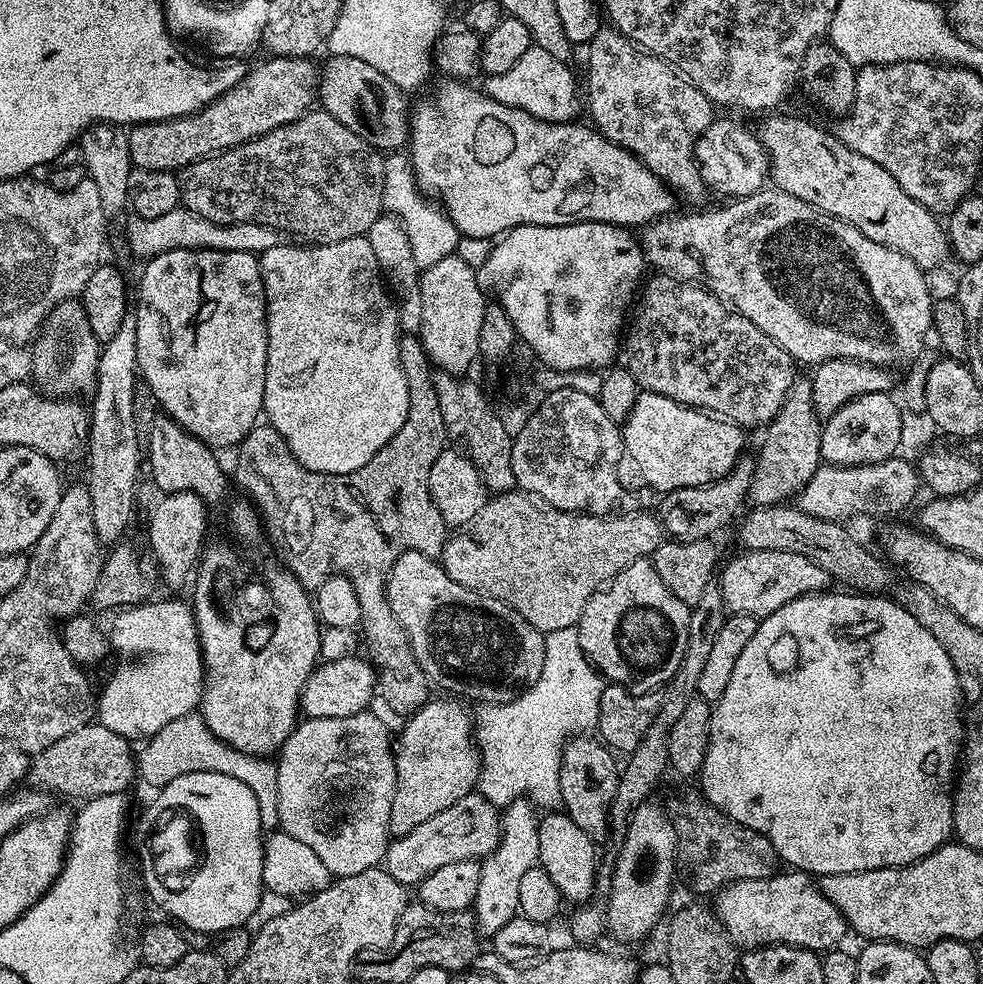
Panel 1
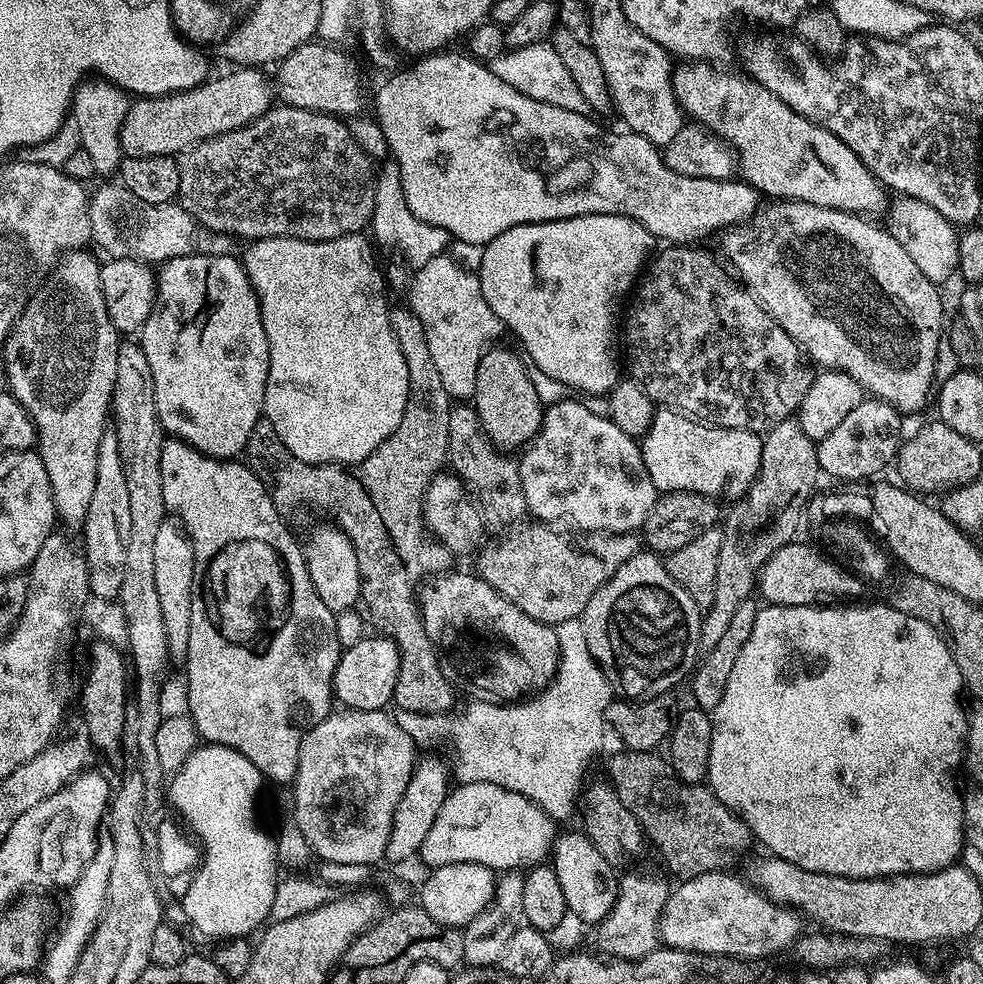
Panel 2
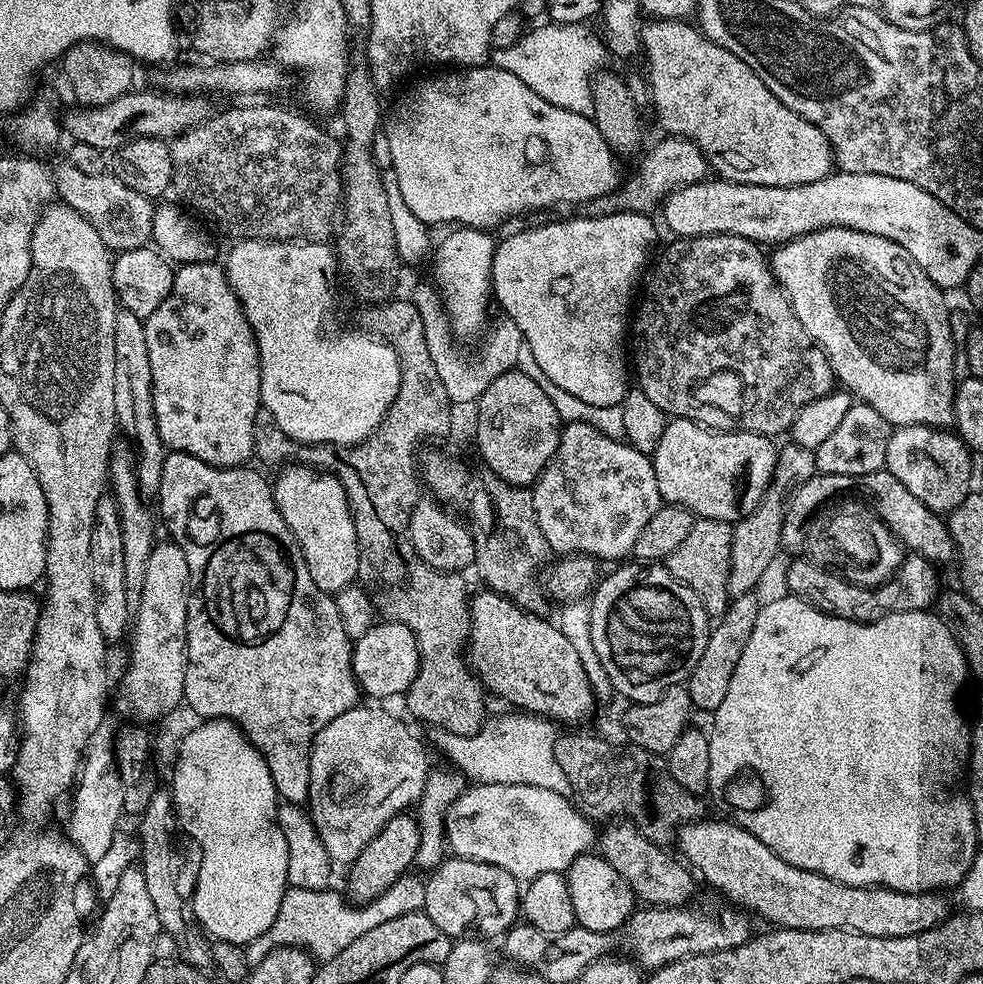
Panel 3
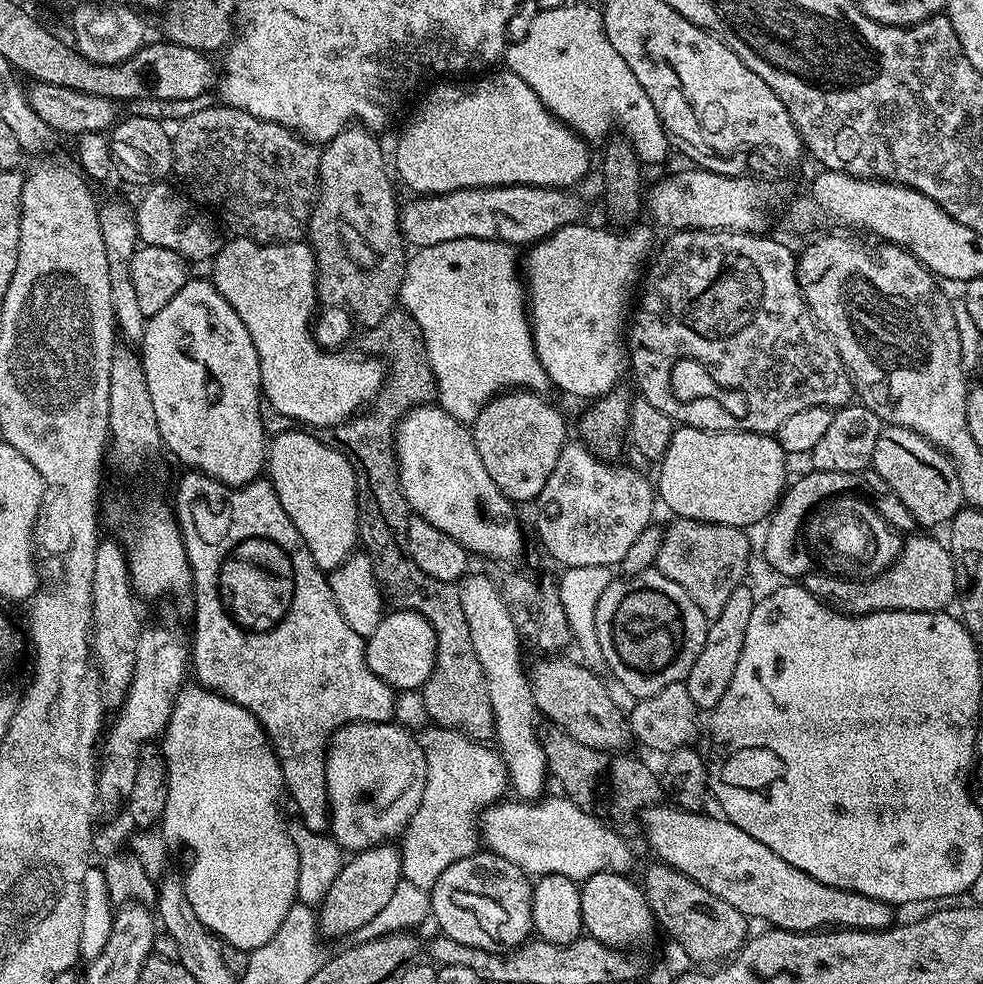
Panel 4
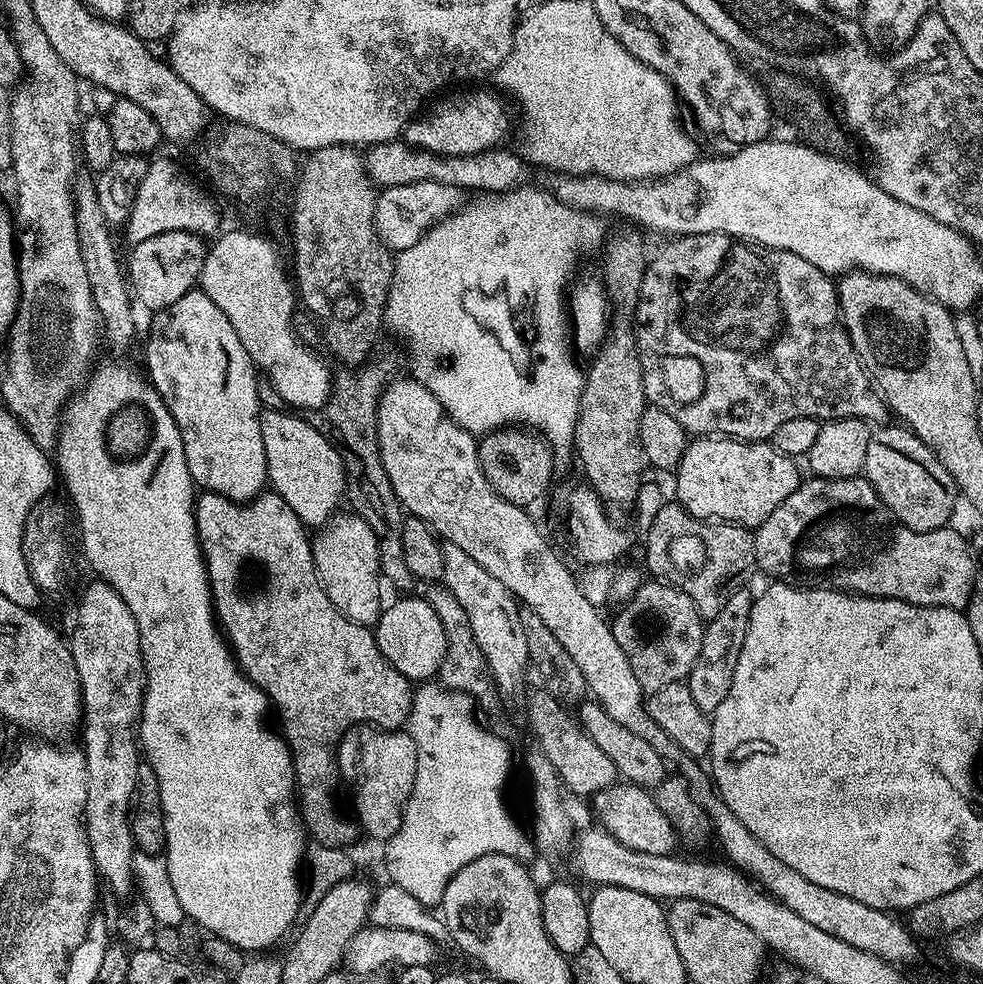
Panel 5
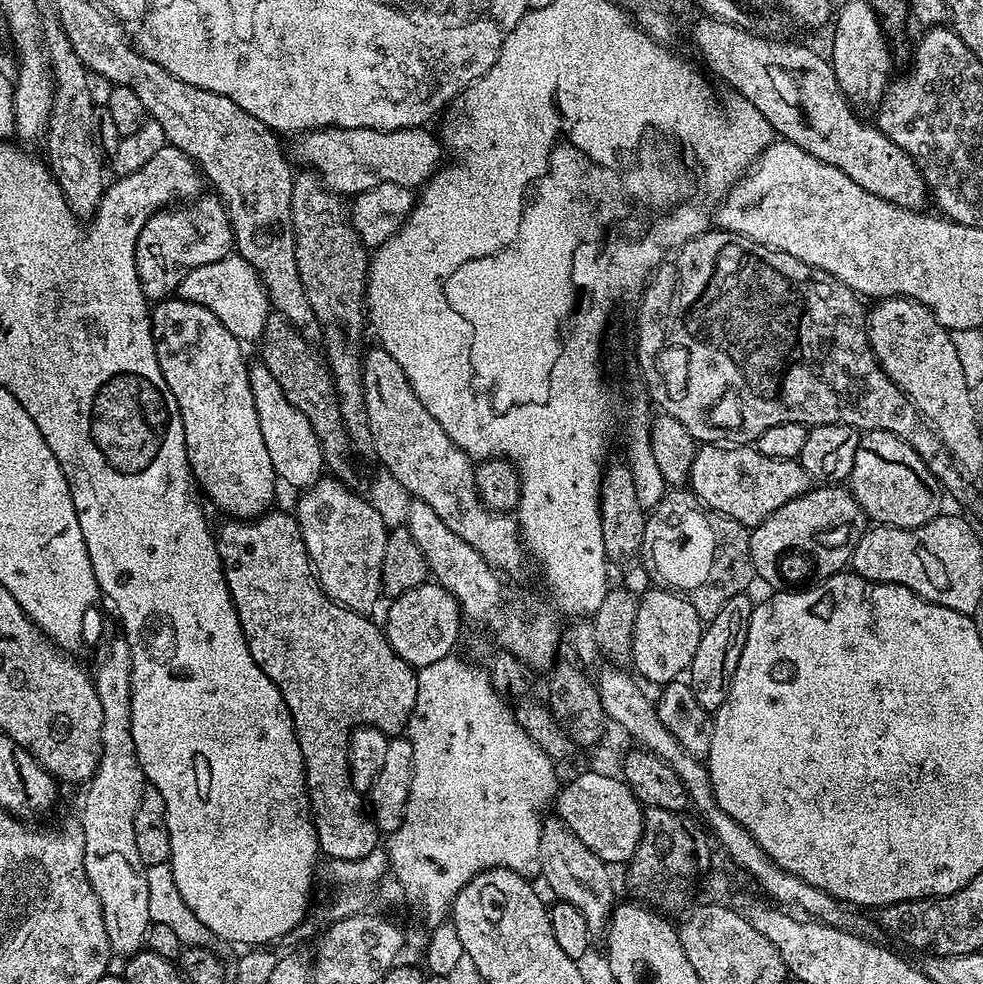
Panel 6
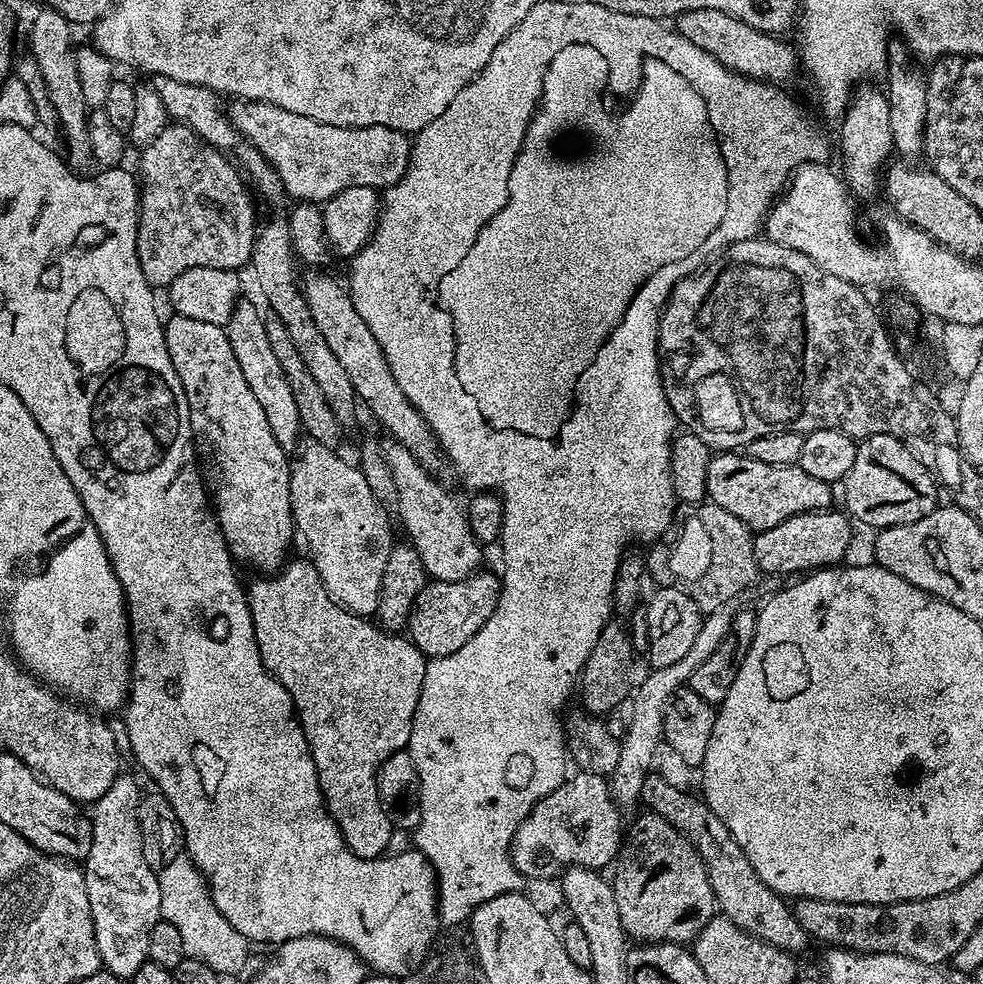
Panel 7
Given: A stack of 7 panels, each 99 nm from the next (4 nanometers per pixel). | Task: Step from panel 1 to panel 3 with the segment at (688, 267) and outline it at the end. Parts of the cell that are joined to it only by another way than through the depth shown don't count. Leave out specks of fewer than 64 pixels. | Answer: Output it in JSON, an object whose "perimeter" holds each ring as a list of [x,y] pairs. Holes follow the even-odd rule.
{"perimeter":[[[822,228],[773,247],[770,252],[770,267],[777,284],[784,289],[784,295],[787,296],[798,322],[802,322],[806,334],[810,334],[812,341],[826,354],[837,381],[859,403],[869,404],[874,410],[878,410],[878,414],[882,414],[882,418],[886,418],[886,422],[893,426],[929,424],[931,428],[947,429],[953,423],[952,407],[958,381],[952,373],[956,346],[952,340],[950,307],[944,301],[946,292],[928,277],[926,270],[922,270],[922,266],[918,266],[918,262],[914,262],[910,254],[906,254],[906,250],[902,250],[902,246],[898,246],[898,242],[890,242],[890,238],[878,238],[878,234],[866,234],[862,230]]]}

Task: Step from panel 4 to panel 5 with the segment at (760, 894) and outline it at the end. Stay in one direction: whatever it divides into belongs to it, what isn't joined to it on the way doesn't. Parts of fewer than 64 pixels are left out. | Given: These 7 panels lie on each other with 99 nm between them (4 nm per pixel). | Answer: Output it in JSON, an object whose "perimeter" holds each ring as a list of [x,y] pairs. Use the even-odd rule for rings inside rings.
{"perimeter":[[[617,782],[609,786],[606,790],[597,792],[591,797],[590,804],[596,811],[599,827],[608,832],[614,838],[618,838],[618,842],[622,842],[622,846],[630,846],[630,850],[642,850],[642,854],[672,854],[677,851],[678,837],[674,826],[670,822],[670,818],[666,818],[666,814],[662,814],[662,810],[658,810],[655,795],[649,789],[639,788],[636,784],[627,782]]]}

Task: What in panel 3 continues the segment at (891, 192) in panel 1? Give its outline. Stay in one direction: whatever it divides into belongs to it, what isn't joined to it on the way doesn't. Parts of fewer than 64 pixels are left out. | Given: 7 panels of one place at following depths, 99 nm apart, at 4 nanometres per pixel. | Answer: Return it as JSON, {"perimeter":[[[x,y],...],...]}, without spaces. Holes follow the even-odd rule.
{"perimeter":[[[649,19],[647,23],[640,29],[640,46],[642,49],[642,57],[648,63],[648,88],[652,91],[652,104],[656,107],[656,116],[660,119],[663,130],[670,136],[681,136],[690,142],[694,142],[694,146],[698,146],[698,150],[702,150],[702,154],[708,160],[708,168],[721,180],[730,180],[734,184],[757,184],[758,186],[802,186],[808,182],[818,182],[822,178],[831,176],[834,171],[834,161],[832,159],[832,147],[826,138],[826,134],[822,134],[822,130],[818,126],[814,126],[810,122],[806,122],[806,118],[802,118],[794,110],[790,110],[782,101],[776,97],[772,91],[766,86],[766,82],[762,82],[762,78],[758,78],[758,74],[754,74],[754,70],[750,70],[750,66],[746,66],[746,62],[742,62],[742,58],[734,58],[734,54],[730,54],[730,50],[726,50],[722,46],[718,46],[710,38],[706,38],[699,27],[693,26],[691,23],[681,20],[658,20]]]}

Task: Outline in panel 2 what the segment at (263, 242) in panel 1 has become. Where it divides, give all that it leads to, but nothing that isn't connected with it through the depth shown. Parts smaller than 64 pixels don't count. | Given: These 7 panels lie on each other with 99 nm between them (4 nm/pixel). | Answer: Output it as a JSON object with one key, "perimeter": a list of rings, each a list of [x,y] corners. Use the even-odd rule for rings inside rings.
{"perimeter":[[[106,182],[96,192],[92,192],[88,201],[88,213],[90,214],[91,241],[103,252],[103,255],[115,260],[142,261],[147,264],[161,264],[172,257],[186,256],[227,256],[235,249],[235,239],[221,232],[210,231],[203,228],[192,215],[189,214],[178,202],[150,203],[143,201],[136,194],[126,190],[124,185]]]}

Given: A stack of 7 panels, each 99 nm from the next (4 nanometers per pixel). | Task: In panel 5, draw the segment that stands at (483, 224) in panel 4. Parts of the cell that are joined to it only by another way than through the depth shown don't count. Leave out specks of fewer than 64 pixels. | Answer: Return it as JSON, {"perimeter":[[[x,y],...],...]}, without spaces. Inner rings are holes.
{"perimeter":[[[414,181],[406,185],[390,185],[377,195],[374,206],[374,222],[382,242],[393,253],[410,250],[418,238],[422,238],[436,224],[460,211],[466,203],[466,192],[456,185],[444,185],[440,181]]]}

